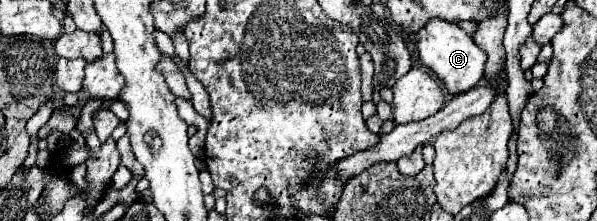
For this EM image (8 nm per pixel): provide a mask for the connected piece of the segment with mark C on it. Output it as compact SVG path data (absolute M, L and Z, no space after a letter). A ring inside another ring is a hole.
M429 20L429 24L417 34L417 48L421 62L439 76L447 92L453 96L471 90L483 78L487 54L457 24L449 24L445 20Z

